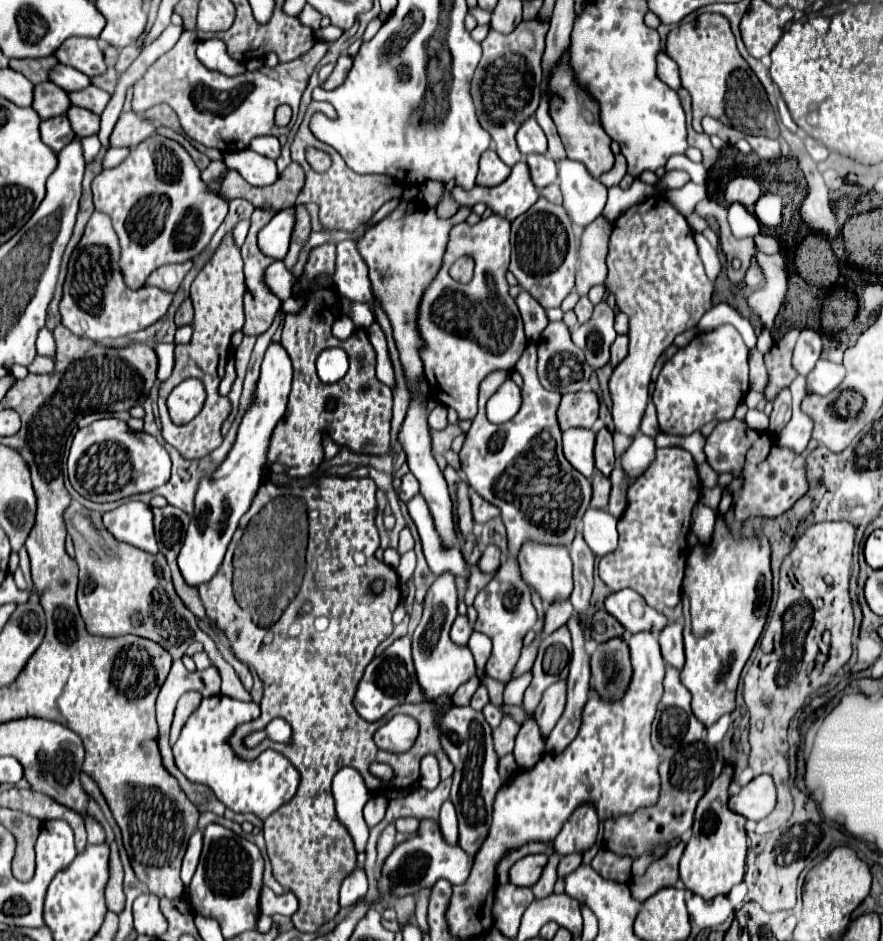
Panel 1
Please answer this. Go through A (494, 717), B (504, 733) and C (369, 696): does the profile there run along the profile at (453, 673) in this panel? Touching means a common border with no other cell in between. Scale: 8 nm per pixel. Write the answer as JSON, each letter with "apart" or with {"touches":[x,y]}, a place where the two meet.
{"A":"apart","B":"apart","C":{"touches":[415,670]}}

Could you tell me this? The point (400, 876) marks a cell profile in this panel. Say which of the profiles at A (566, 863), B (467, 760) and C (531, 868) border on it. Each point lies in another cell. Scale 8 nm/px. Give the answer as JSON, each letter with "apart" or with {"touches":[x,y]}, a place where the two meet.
{"A":"apart","B":{"touches":[457,830]},"C":"apart"}

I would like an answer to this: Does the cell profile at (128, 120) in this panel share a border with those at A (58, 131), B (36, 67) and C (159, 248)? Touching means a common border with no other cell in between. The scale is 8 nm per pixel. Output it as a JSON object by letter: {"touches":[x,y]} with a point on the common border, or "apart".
{"A":"apart","B":"apart","C":{"touches":[143,140]}}

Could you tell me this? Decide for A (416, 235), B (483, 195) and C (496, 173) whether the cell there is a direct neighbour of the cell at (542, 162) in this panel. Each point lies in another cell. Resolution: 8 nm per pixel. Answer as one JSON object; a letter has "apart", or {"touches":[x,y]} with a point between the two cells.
{"A":"apart","B":{"touches":[530,175]},"C":"apart"}

